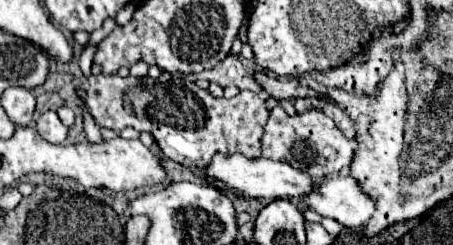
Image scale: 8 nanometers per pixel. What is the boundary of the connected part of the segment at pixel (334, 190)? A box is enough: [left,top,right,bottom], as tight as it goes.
[300,173,376,229]

